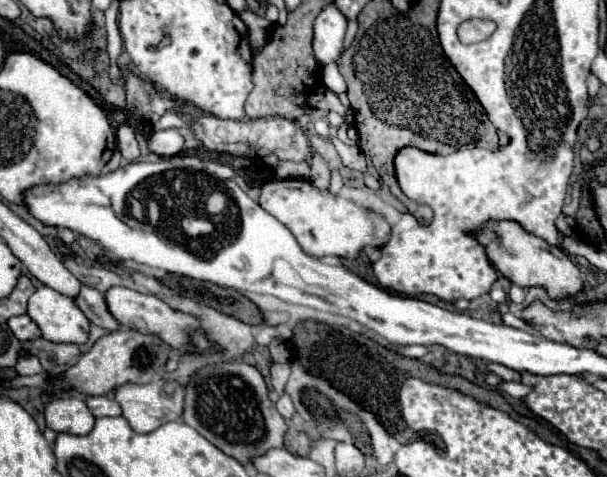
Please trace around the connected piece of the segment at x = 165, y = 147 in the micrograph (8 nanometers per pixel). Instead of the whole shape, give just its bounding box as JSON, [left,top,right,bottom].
[148,129,184,157]

